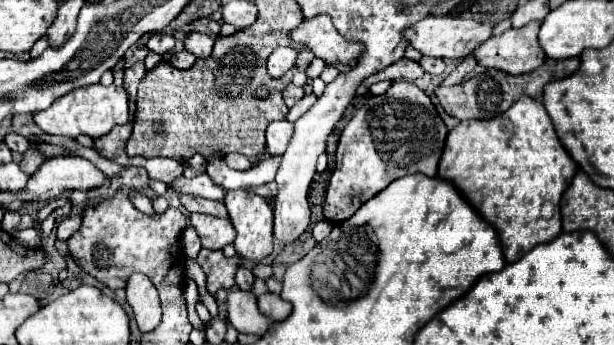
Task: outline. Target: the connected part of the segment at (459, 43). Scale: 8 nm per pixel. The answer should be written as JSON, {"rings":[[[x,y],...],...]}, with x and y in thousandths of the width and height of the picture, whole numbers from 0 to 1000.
{"rings":[[[694,46],[674,75],[664,75],[655,99],[671,139],[687,151],[687,162],[746,174],[746,168],[759,168],[775,133],[782,133],[801,104],[801,70],[782,70],[782,64],[756,58],[746,46]]]}

